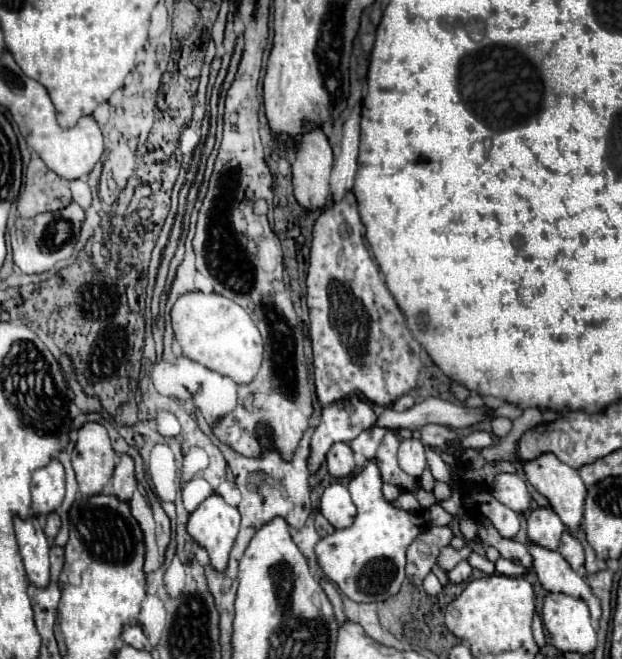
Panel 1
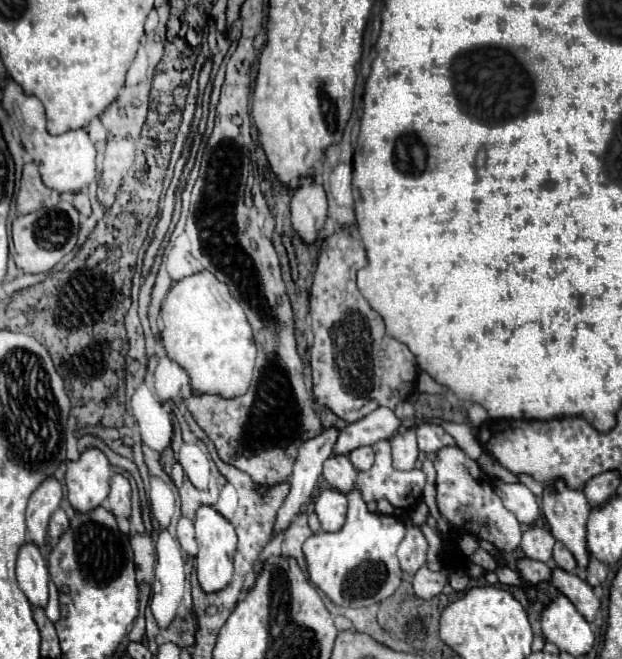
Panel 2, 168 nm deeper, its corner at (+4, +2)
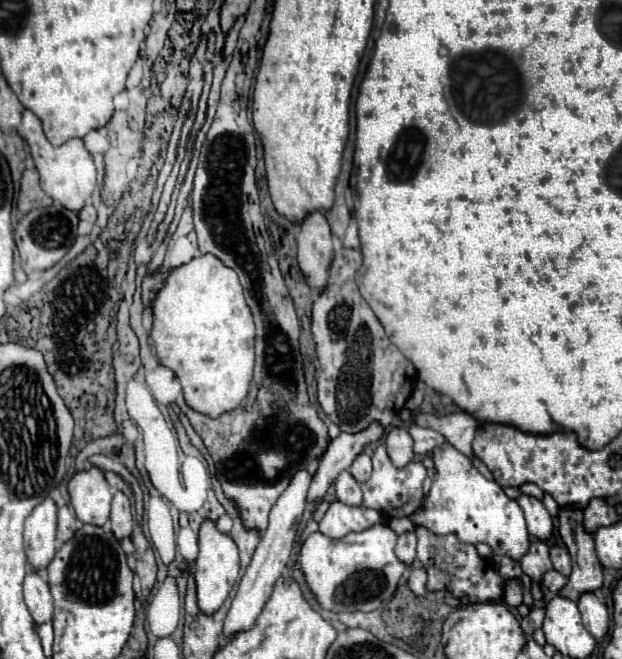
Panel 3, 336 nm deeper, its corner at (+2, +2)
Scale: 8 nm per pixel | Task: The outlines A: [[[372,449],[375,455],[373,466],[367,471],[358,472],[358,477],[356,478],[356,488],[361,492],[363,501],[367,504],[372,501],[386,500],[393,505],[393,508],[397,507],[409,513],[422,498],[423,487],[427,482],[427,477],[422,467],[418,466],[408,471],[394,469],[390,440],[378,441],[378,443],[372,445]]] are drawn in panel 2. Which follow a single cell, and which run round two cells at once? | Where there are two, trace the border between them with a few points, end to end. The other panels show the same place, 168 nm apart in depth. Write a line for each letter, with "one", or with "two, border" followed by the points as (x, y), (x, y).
A: one

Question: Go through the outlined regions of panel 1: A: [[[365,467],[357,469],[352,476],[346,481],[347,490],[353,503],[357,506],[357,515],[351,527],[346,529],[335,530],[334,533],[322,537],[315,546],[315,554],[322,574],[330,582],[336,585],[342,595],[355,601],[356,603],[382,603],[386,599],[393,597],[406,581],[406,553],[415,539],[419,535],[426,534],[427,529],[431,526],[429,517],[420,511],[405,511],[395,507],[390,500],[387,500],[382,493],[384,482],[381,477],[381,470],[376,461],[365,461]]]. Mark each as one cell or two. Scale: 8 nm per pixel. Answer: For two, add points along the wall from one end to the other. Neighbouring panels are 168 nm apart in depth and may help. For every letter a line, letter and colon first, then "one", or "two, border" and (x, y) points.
A: one

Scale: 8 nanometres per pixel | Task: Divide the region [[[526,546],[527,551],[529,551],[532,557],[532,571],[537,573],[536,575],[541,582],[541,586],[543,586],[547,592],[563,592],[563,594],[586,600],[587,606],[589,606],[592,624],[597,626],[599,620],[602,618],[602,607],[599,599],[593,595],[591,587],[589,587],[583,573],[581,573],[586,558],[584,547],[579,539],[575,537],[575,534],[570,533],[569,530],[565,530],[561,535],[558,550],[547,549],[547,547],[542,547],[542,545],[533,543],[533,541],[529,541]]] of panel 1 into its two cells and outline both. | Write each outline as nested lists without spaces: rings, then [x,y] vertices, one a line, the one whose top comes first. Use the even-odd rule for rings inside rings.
[[[565,530],[561,535],[558,551],[563,555],[565,561],[571,565],[571,568],[578,572],[583,571],[584,562],[586,562],[584,547],[575,537],[575,534]]]
[[[529,541],[526,546],[532,557],[532,571],[537,573],[541,586],[547,592],[563,592],[586,600],[592,624],[597,626],[602,618],[602,607],[599,599],[593,595],[583,573],[571,568],[558,550],[547,549],[533,541]]]

